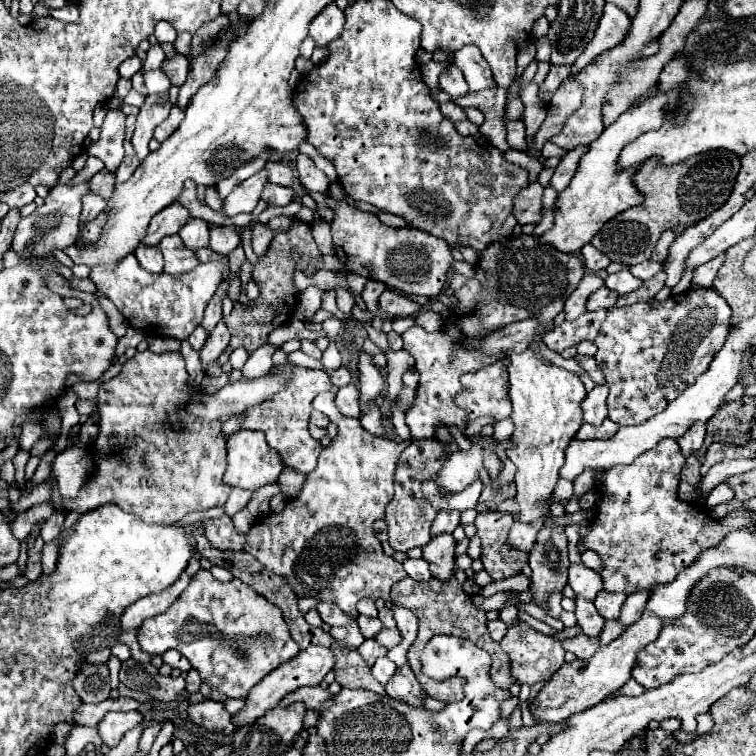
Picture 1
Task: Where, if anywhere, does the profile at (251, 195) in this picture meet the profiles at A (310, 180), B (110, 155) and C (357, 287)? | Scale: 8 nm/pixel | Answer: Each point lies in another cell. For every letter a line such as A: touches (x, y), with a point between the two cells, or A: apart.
A: apart
B: apart
C: apart

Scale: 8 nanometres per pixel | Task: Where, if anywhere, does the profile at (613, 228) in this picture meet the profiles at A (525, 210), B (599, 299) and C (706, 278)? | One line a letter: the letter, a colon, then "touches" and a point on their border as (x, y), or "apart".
A: apart
B: apart
C: apart

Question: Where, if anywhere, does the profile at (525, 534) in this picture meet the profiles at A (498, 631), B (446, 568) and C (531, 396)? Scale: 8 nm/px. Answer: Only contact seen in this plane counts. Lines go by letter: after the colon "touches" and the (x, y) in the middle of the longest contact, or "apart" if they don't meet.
A: apart
B: apart
C: touches (529, 522)

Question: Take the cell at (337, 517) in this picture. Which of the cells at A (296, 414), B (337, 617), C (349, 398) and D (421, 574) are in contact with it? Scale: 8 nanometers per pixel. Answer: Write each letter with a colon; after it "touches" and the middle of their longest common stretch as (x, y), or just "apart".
A: touches (317, 395)
B: touches (338, 607)
C: touches (341, 411)
D: touches (404, 569)

